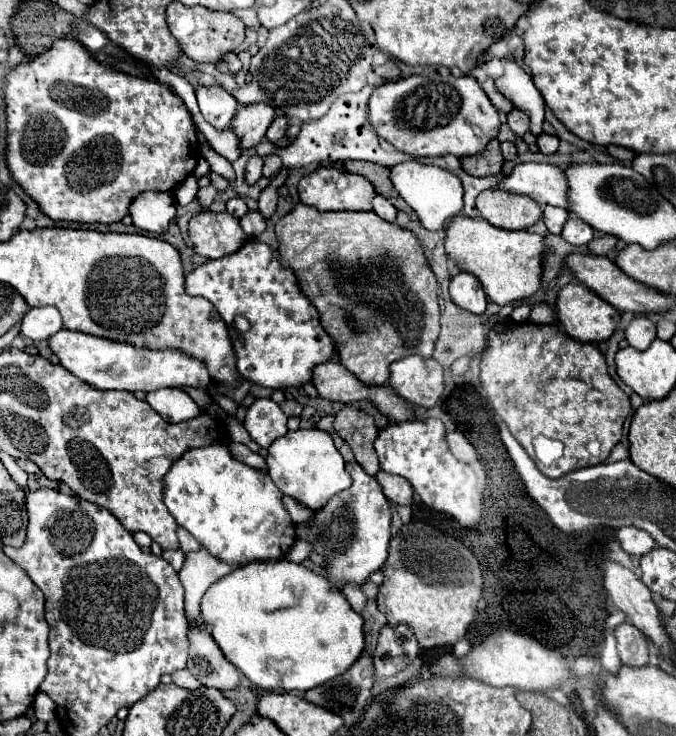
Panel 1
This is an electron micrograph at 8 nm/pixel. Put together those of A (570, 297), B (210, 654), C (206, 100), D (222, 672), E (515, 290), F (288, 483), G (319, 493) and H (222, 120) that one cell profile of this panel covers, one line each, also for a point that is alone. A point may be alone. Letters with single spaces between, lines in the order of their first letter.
A
B D
C H
E
F G

